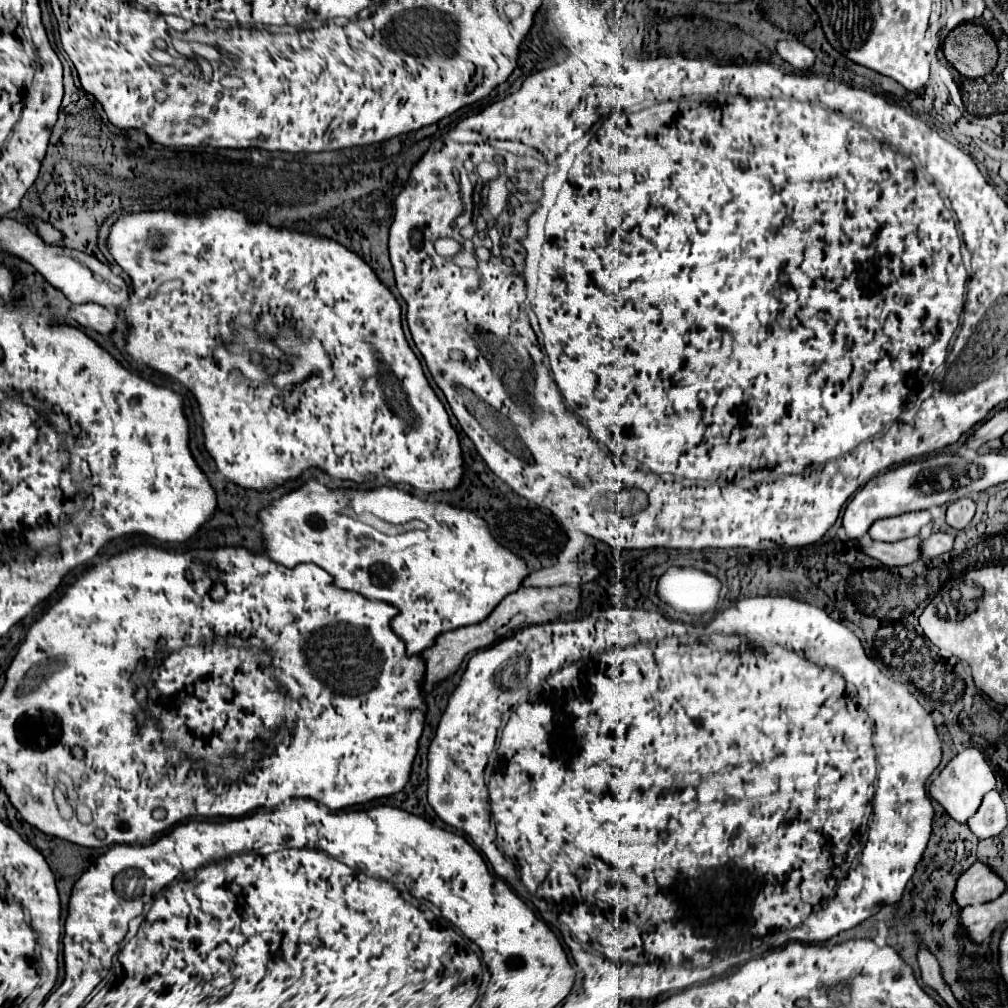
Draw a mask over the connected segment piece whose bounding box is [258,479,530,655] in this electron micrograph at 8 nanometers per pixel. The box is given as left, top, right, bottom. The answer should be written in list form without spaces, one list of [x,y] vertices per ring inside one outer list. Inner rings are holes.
[[[310,479],[304,485],[284,493],[280,499],[272,499],[258,511],[262,523],[262,541],[266,555],[282,565],[314,563],[326,569],[334,577],[334,585],[340,589],[356,591],[372,601],[384,601],[394,605],[400,613],[392,619],[392,631],[406,643],[408,655],[418,655],[436,643],[436,637],[464,627],[482,623],[490,611],[514,589],[522,587],[530,575],[526,559],[504,547],[490,533],[488,523],[470,509],[462,509],[444,501],[428,501],[420,495],[412,495],[394,485],[382,485],[374,489],[330,489],[324,483]],[[370,513],[390,525],[408,525],[422,521],[424,527],[408,529],[396,535],[386,535],[364,519]]]

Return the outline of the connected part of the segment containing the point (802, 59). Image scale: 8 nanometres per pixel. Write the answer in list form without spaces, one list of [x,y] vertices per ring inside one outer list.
[[[780,41],[776,45],[776,51],[784,61],[788,61],[796,69],[810,69],[814,65],[812,49],[804,47],[798,41]]]

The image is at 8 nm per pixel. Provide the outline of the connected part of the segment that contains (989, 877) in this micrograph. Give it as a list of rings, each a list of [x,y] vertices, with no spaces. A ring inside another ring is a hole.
[[[974,863],[956,881],[954,899],[960,907],[992,901],[1004,891],[1004,881],[984,863]]]

